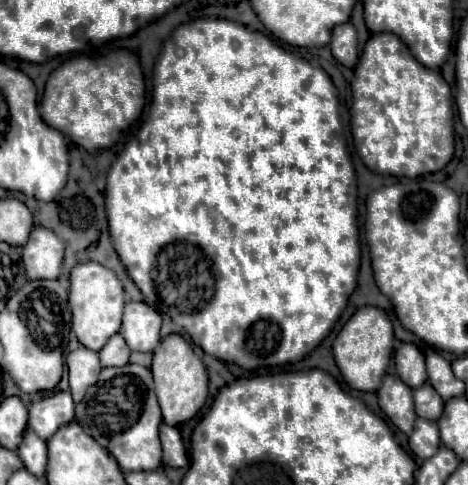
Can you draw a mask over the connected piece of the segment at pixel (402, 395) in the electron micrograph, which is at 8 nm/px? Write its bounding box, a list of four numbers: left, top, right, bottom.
[377,374,415,434]

